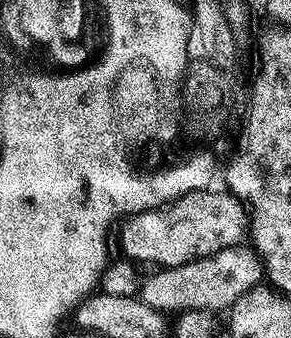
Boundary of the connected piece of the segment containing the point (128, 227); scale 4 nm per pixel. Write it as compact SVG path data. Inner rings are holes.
M218 188L189 191L189 195L181 195L169 205L160 205L153 211L138 210L126 218L127 221L119 229L119 249L124 258L132 262L148 261L151 267L177 267L189 263L193 259L201 259L209 255L217 255L217 251L236 248L239 241L249 231L249 210L244 202L238 201L232 193L220 191Z

